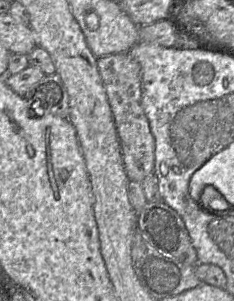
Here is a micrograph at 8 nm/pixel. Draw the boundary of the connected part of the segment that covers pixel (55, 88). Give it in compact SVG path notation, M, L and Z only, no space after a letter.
M57 73L45 75L39 82L33 85L24 98L28 101L31 116L40 117L45 114L53 114L69 118L69 95L61 77Z

